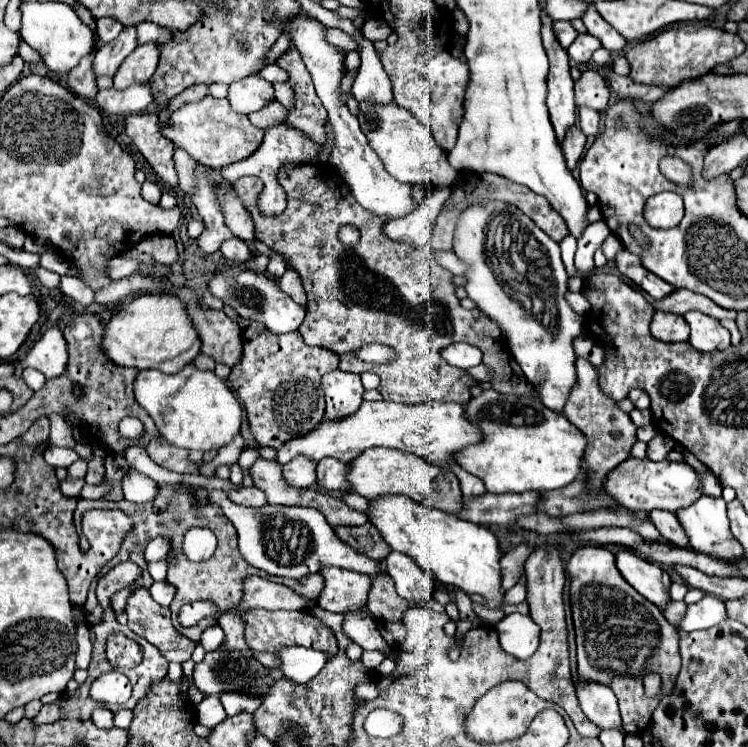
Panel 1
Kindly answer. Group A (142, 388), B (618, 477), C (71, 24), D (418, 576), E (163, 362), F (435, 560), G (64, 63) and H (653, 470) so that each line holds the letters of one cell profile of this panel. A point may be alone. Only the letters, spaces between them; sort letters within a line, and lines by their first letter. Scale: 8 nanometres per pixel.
A
B H
C G
D
E
F

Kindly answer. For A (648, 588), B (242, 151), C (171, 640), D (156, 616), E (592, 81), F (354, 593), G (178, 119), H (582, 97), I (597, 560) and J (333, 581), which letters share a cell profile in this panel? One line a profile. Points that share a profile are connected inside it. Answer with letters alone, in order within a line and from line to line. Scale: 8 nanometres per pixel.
A
B G
C D
E H
F J
I

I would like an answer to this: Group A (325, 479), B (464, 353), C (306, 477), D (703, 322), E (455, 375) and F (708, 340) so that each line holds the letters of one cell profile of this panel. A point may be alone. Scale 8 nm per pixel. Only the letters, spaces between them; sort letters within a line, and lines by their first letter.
A
B
C
D F
E

